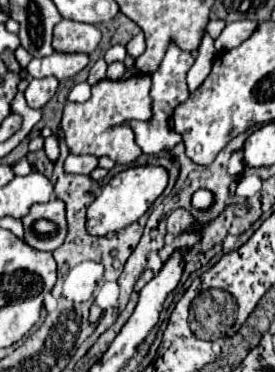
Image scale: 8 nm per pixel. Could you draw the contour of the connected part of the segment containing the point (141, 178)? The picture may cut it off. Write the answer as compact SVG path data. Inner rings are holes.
M138 166L116 174L100 192L100 196L88 208L86 232L92 236L106 236L118 232L136 222L152 202L164 192L168 184L168 172L162 166Z

